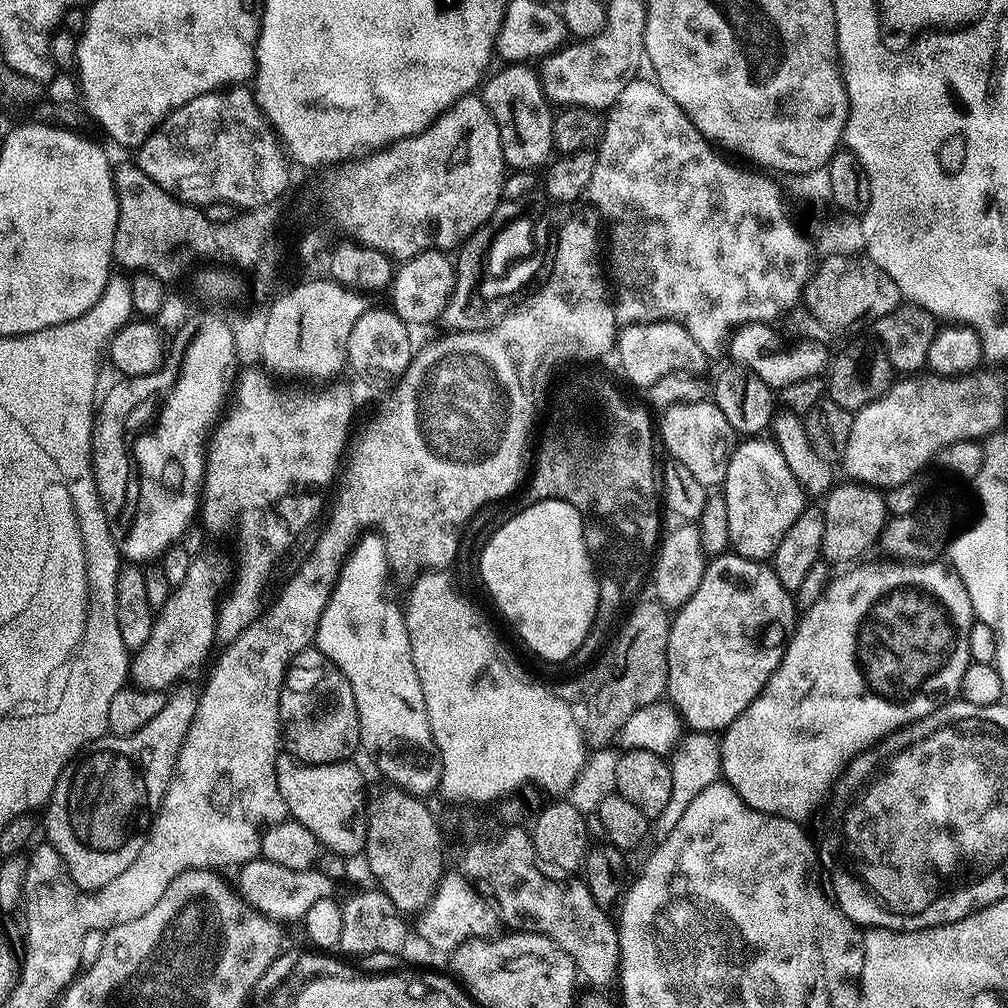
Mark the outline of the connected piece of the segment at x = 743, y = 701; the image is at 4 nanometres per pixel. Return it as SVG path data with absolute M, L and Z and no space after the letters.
M725 554L707 561L698 590L690 594L690 602L675 609L671 622L667 699L692 732L716 734L732 725L734 718L758 698L774 670L778 670L788 637L798 623L798 609L793 593L778 582L778 574L774 574L771 563Z

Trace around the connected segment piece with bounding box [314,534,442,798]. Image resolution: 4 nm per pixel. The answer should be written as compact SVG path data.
M374 534L361 536L352 555L344 561L326 610L322 610L314 644L321 656L342 670L354 690L363 751L372 755L389 785L424 798L427 792L435 793L440 787L440 754L435 751L426 718L426 702L414 670L401 605L384 597L386 574L383 540Z

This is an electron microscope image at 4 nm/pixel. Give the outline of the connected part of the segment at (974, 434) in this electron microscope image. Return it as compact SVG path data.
M984 371L967 372L965 376L920 374L915 378L897 379L888 389L888 395L870 402L853 415L850 442L846 446L842 461L844 472L848 475L845 477L857 484L867 484L869 488L887 490L919 477L920 471L931 460L933 463L946 446L959 440L979 441L991 436L1005 423L1004 396L999 392L999 382Z

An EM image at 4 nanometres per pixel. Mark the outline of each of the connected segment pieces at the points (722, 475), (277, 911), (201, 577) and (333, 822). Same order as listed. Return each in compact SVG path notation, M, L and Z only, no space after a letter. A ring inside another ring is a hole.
M708 398L698 402L675 404L663 409L658 416L658 440L664 443L668 456L673 461L682 463L690 474L704 484L706 489L712 490L716 484L723 485L726 478L728 463L732 457L732 449L738 443L738 434L726 422L722 410ZM660 416L660 420L659 420Z
M257 858L239 869L239 891L253 908L259 909L264 916L271 920L285 922L284 920L303 921L306 910L318 902L318 898L332 896L334 882L326 874L322 874L315 867L307 868L304 872L286 870L286 866L278 866L278 862L270 862Z
M193 559L181 584L169 591L168 601L155 613L146 642L131 653L131 683L137 688L164 692L196 667L214 645L217 607L215 566L208 560Z
M280 754L276 757L276 777L278 790L288 807L291 819L298 821L310 834L314 834L321 845L329 852L339 852L345 858L359 853L368 836L368 810L366 807L366 791L364 792L364 776L355 768L355 763L339 764L306 764L298 762L295 756Z

